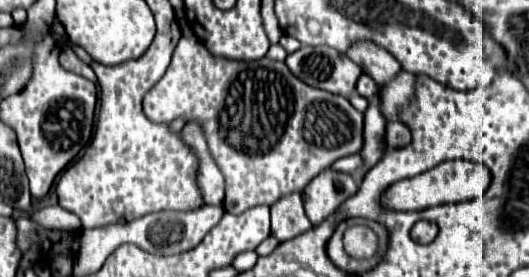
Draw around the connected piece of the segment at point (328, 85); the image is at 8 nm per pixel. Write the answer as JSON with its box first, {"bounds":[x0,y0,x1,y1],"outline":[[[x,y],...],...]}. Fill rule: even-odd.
{"bounds":[285,45,363,97],"outline":[[[327,45],[301,47],[287,55],[285,65],[303,83],[343,97],[351,95],[359,75],[363,73],[347,55],[341,55],[337,49]]]}

